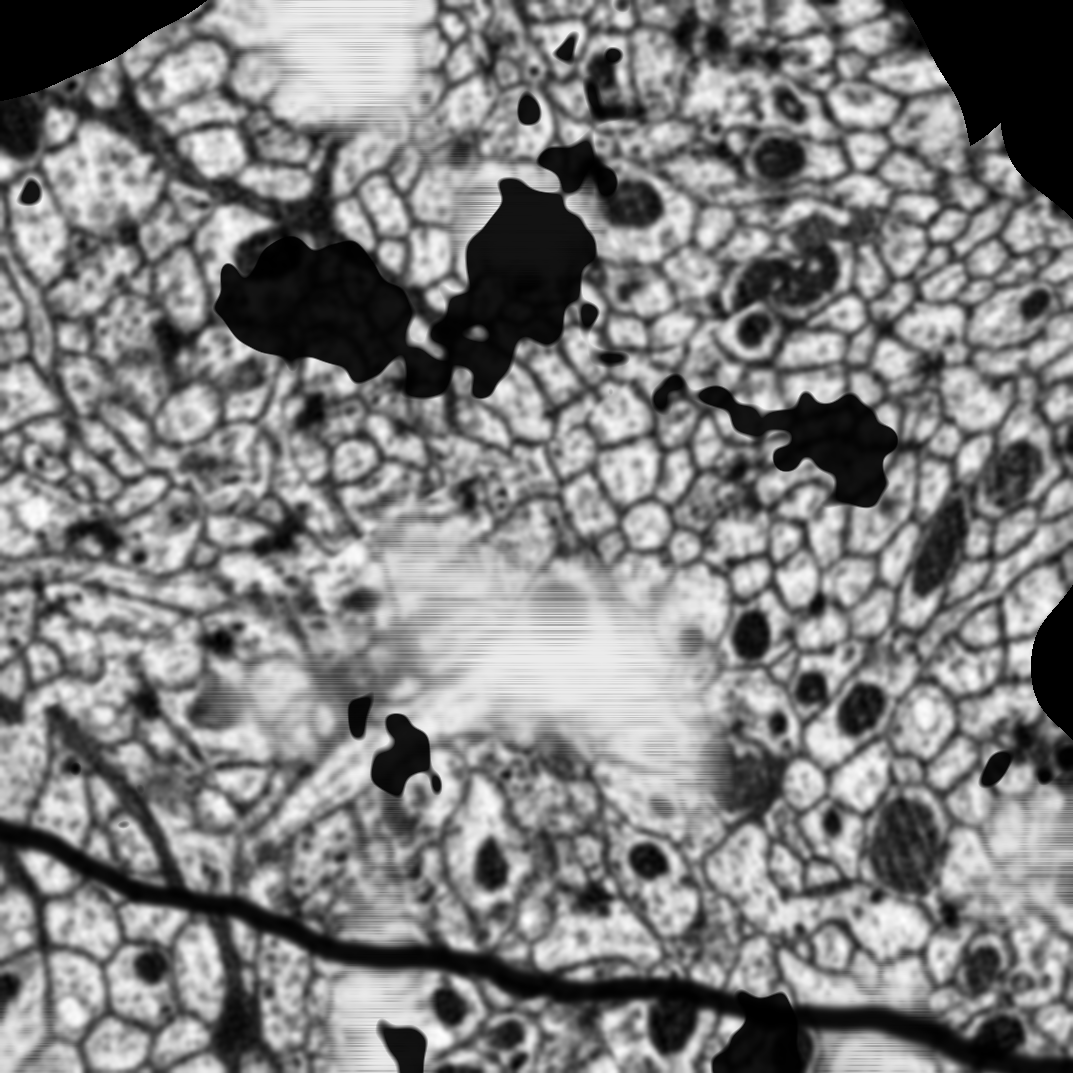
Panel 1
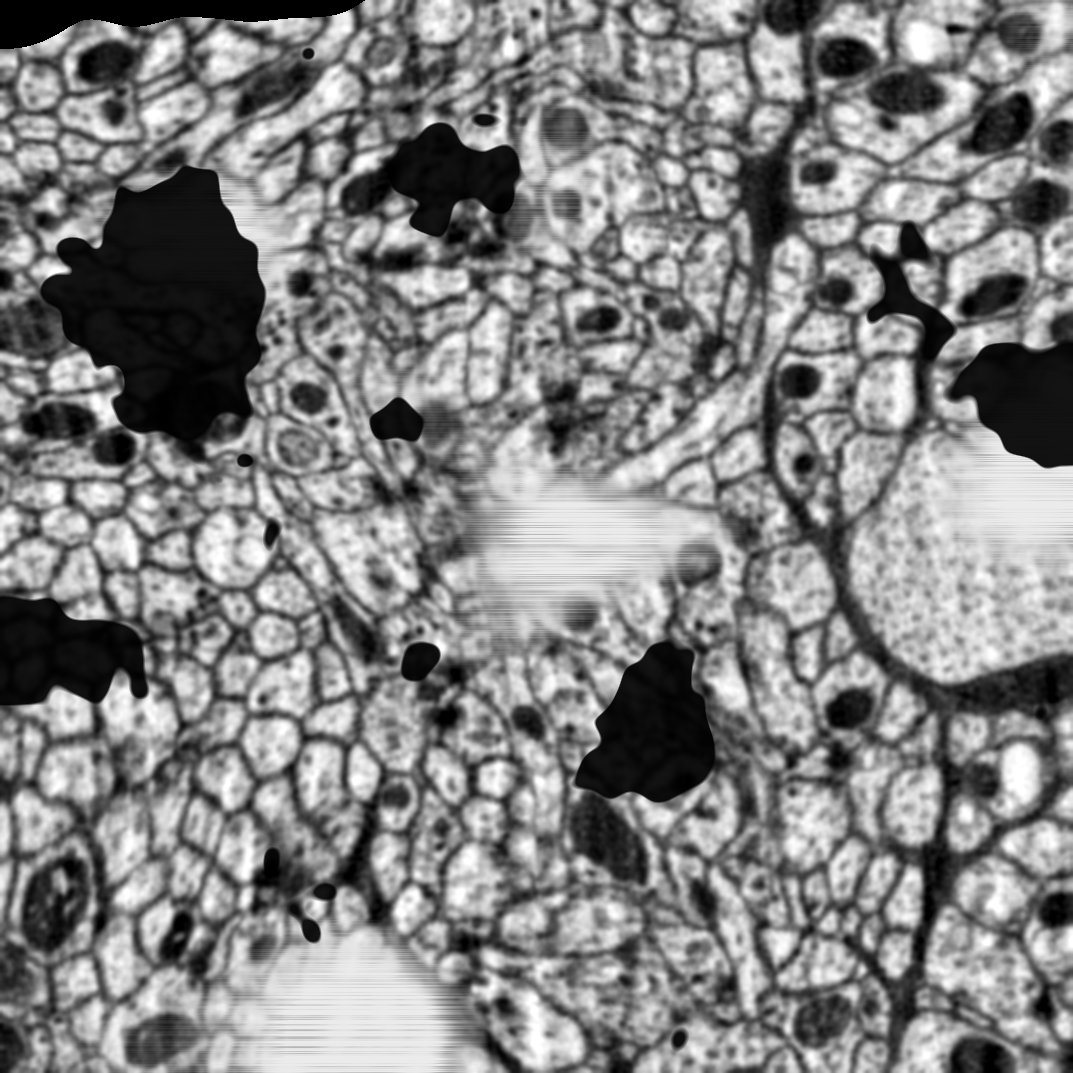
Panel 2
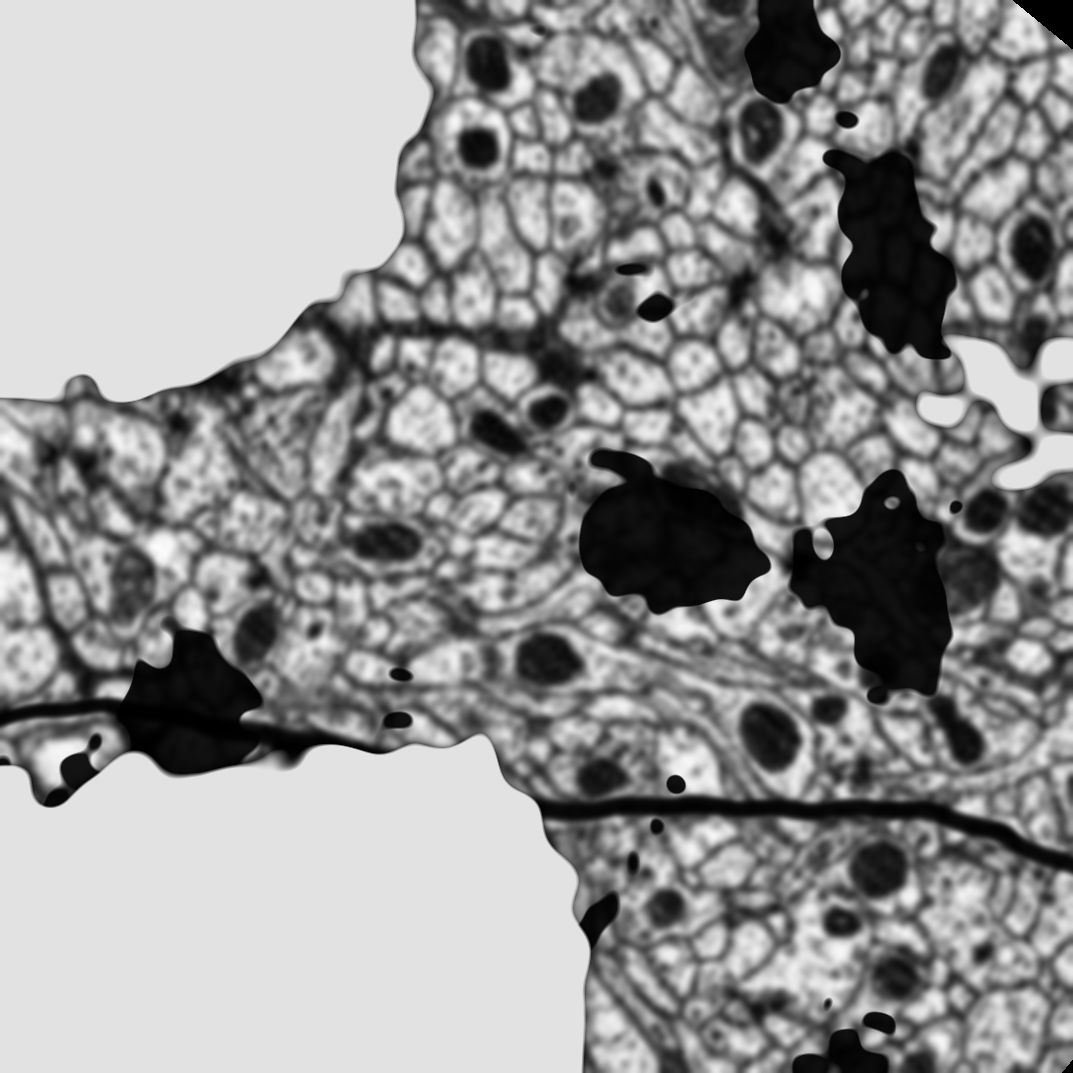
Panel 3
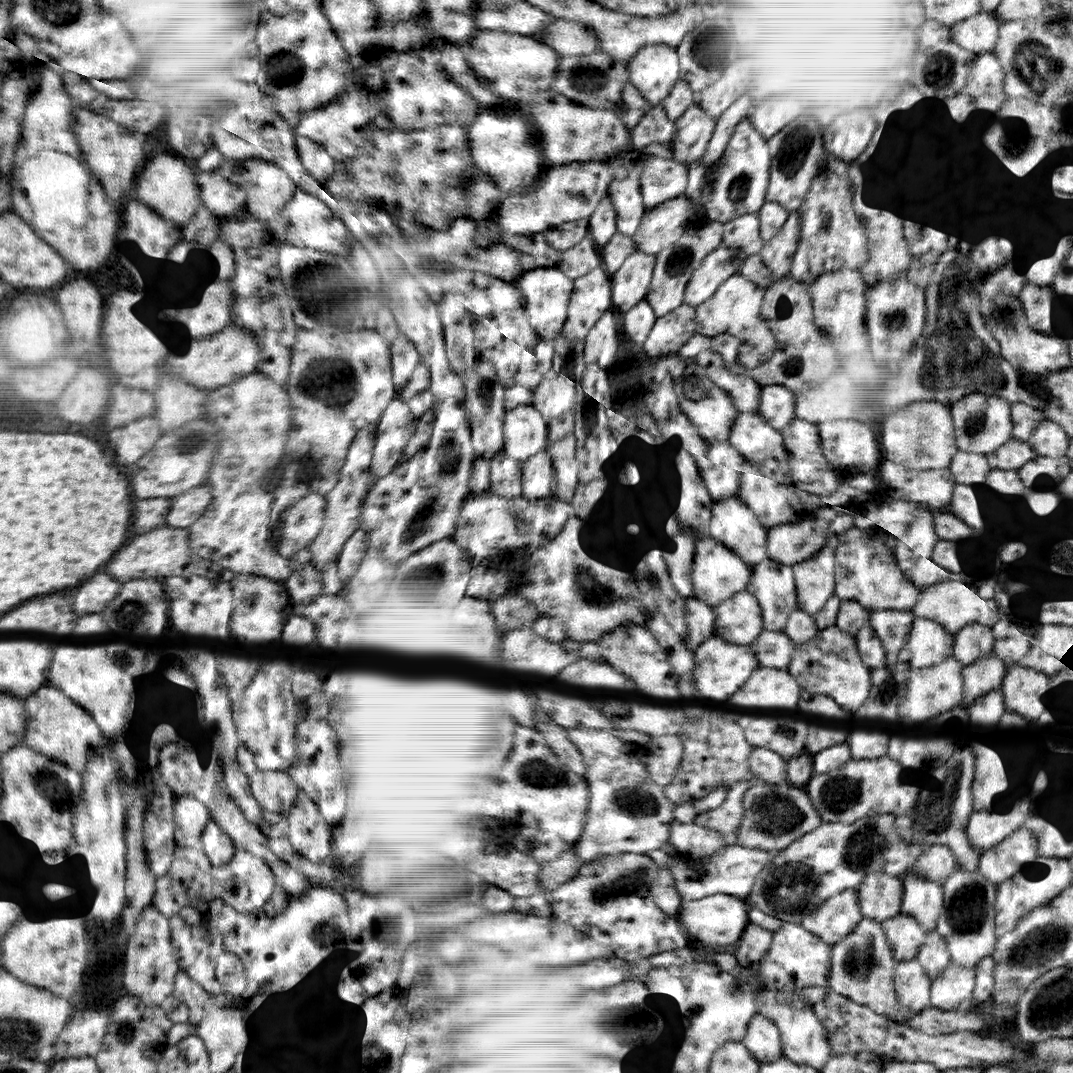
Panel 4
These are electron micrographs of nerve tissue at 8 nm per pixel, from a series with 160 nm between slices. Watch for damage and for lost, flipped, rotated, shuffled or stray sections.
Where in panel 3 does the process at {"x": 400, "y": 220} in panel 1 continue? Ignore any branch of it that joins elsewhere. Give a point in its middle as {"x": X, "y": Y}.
{"x": 407, "y": 260}

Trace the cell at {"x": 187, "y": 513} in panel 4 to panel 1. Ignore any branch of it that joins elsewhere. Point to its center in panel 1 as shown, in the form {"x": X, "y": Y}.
{"x": 44, "y": 662}

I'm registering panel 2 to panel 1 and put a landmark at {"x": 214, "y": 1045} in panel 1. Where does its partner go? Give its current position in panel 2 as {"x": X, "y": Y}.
{"x": 795, "y": 227}

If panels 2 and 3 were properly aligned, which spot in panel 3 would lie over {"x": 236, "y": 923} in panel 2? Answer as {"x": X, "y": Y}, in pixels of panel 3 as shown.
{"x": 600, "y": 223}

